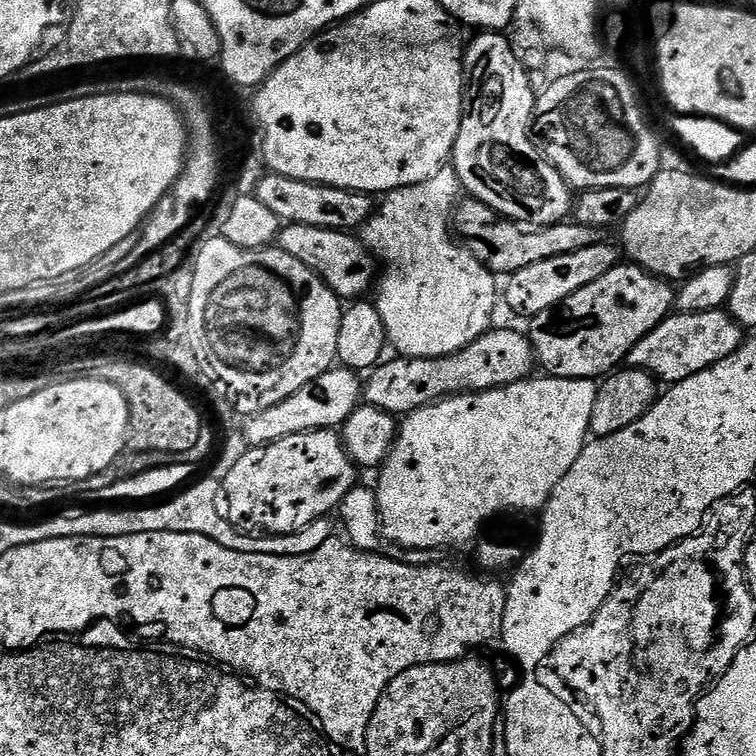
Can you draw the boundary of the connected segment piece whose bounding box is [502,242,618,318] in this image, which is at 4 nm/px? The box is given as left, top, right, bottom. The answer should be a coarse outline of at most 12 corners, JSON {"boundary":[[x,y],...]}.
{"boundary":[[605,242],[534,262],[502,296],[531,318],[616,267]]}

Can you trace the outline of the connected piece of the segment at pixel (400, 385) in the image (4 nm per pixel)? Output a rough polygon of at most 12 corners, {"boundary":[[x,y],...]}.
{"boundary":[[489,328],[449,356],[397,355],[363,403],[408,416],[445,396],[522,382],[538,364],[523,331]]}

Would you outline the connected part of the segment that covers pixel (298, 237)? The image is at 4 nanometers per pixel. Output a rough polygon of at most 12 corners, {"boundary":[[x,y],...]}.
{"boundary":[[285,223],[278,247],[341,298],[378,276],[377,257],[348,230]]}

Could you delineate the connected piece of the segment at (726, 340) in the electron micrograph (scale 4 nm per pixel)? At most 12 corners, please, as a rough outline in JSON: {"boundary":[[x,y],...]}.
{"boundary":[[677,311],[626,364],[671,386],[730,358],[727,311]]}

